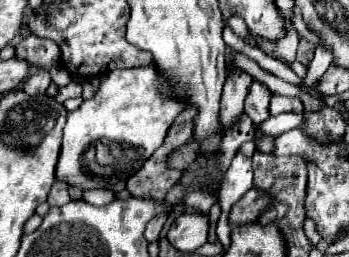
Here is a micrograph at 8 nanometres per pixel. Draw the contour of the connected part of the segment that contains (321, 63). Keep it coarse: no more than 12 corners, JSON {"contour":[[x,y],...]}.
{"contour":[[318,46],[301,90],[306,92],[329,68],[332,52]]}

